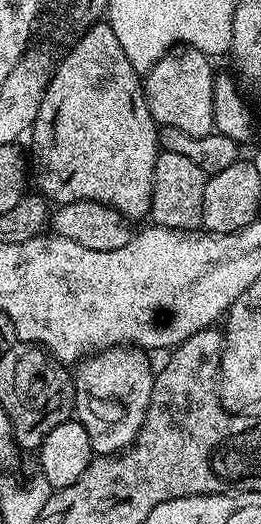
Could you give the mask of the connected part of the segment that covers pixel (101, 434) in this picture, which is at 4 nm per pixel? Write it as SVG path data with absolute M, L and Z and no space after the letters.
M126 346L95 352L77 363L72 374L74 414L76 421L84 424L84 432L88 432L95 455L117 454L136 440L152 400L156 373L146 358L149 358L147 351Z

